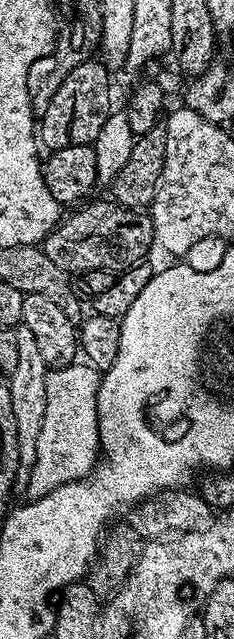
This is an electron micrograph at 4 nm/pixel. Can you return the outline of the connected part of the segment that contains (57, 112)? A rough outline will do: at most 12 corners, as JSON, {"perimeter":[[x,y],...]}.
{"perimeter":[[81,59],[39,117],[46,150],[93,145],[110,70]]}

